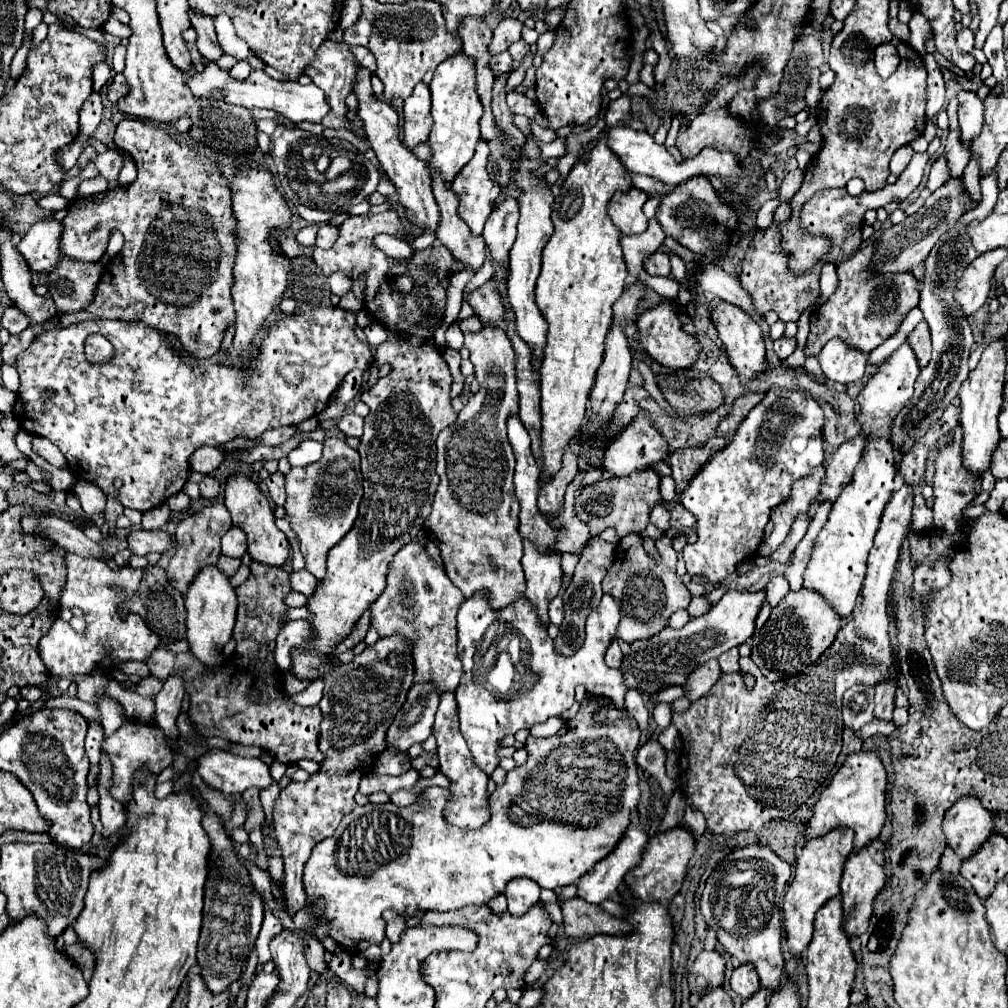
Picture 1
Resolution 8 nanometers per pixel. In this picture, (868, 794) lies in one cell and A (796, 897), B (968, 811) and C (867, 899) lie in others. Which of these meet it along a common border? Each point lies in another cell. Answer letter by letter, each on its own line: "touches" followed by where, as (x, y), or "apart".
A: touches (835, 828)
B: apart
C: touches (866, 845)

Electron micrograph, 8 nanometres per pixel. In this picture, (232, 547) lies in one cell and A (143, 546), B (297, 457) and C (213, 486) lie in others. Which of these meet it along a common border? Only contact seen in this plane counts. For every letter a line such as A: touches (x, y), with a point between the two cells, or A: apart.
A: apart
B: apart
C: apart

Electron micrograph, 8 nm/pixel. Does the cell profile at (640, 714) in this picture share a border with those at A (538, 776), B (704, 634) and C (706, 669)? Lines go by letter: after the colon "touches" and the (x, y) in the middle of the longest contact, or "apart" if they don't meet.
A: touches (635, 720)
B: touches (639, 692)
C: apart

